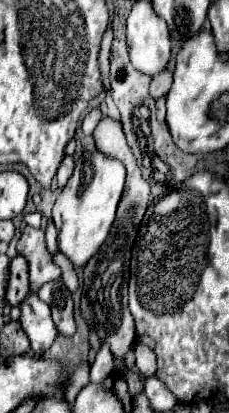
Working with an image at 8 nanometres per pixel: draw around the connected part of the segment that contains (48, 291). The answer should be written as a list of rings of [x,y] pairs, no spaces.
[[[50,281],[38,291],[38,297],[50,305],[58,333],[72,337],[76,333],[76,323],[72,317],[72,295],[66,285],[62,281]]]

